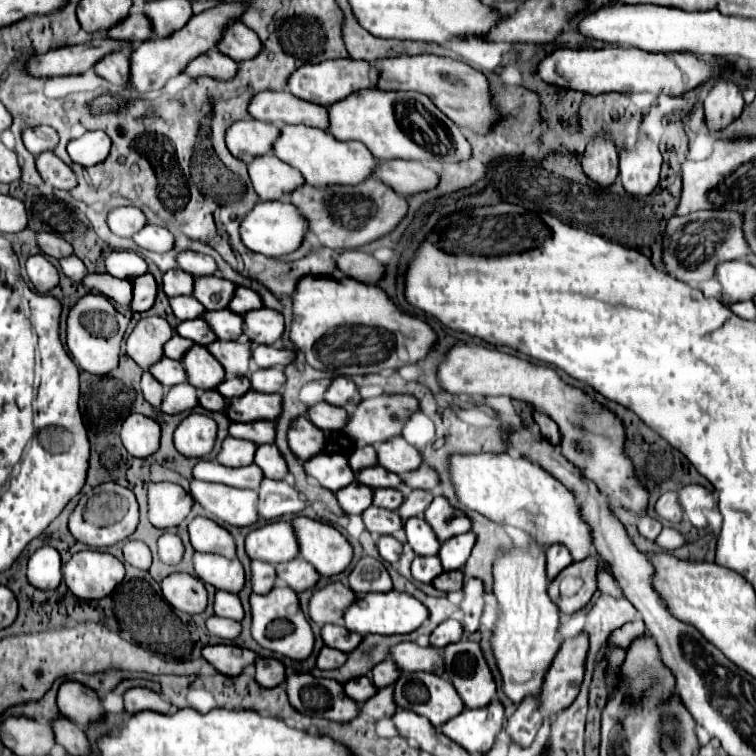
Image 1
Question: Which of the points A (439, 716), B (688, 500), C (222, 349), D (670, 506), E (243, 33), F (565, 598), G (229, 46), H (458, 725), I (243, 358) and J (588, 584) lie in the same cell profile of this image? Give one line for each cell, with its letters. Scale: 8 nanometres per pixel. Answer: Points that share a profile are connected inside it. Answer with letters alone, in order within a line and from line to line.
A
B
C I
D
E G
F J
H

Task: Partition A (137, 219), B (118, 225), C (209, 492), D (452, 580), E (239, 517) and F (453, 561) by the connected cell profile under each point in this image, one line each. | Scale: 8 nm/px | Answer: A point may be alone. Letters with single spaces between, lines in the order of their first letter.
A B
C E
D
F

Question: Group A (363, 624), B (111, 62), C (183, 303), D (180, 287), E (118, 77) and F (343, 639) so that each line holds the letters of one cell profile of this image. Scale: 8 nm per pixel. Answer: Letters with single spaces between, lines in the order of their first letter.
A
B E
C
D
F

